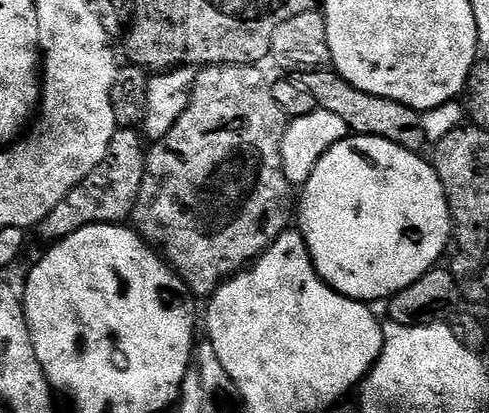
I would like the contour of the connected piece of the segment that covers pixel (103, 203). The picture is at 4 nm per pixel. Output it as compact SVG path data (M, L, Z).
M116 129L113 140L109 140L109 152L49 216L39 223L37 233L47 241L47 244L60 242L73 232L86 226L106 226L108 224L123 224L134 215L135 205L141 192L143 174L147 170L147 155L145 153L145 138L138 129Z

